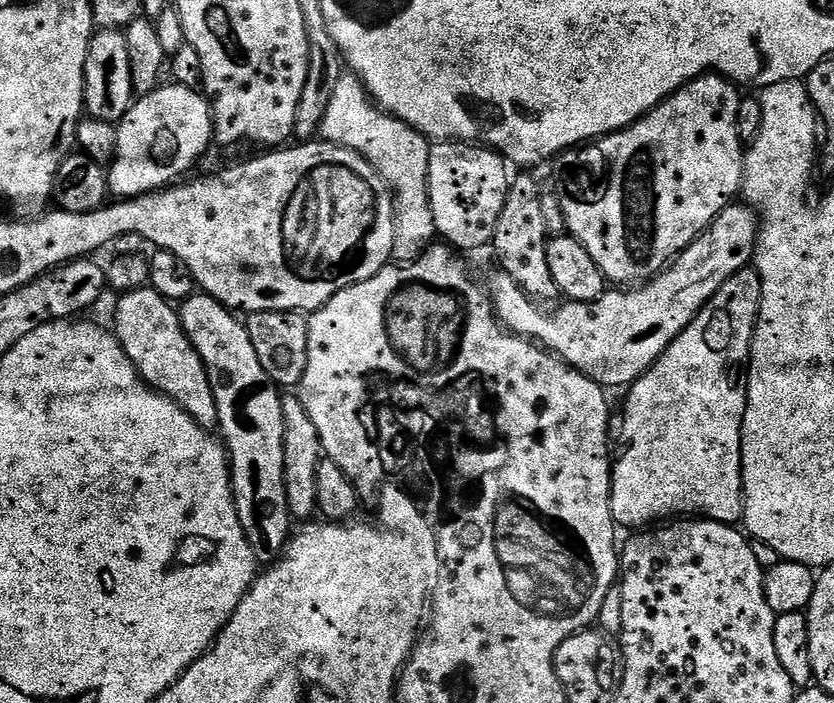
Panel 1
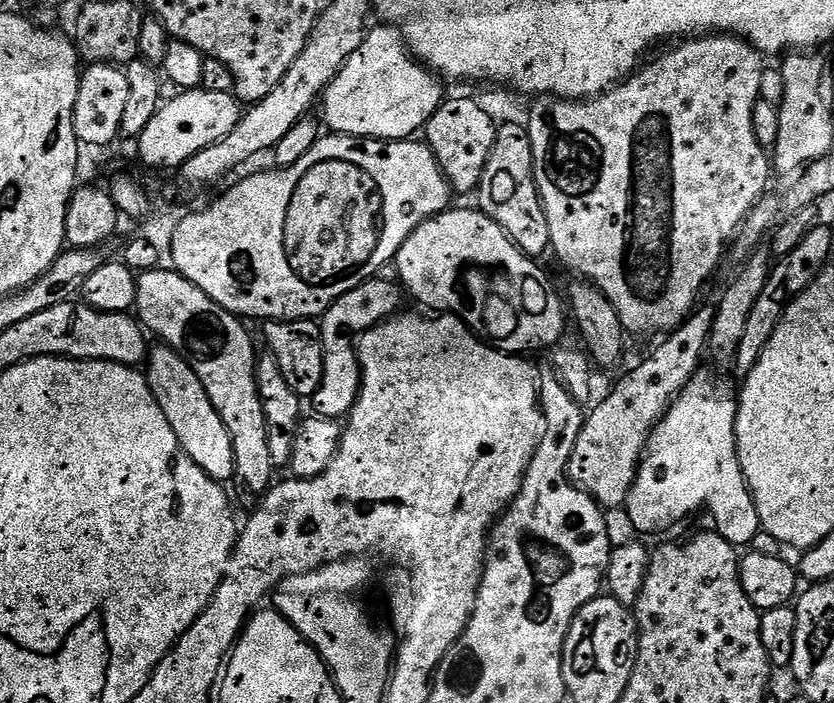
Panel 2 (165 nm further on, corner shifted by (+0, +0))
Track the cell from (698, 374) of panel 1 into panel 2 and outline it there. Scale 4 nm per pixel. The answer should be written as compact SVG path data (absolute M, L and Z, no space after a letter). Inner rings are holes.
M707 370L697 372L672 401L663 418L648 433L648 444L623 507L638 531L664 532L705 508L716 523L715 531L726 542L751 545L762 529L736 449L737 403L737 393L723 388L715 374Z

